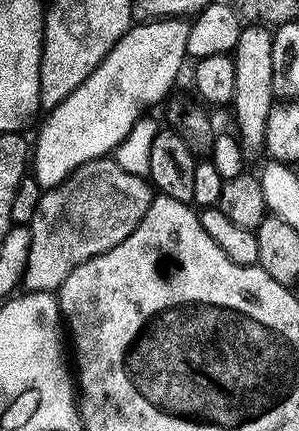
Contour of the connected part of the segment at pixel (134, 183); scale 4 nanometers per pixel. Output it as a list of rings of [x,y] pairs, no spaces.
[[[101,157],[73,171],[58,187],[45,190],[40,208],[30,222],[32,244],[28,250],[28,267],[24,271],[23,286],[28,291],[55,292],[72,268],[85,263],[96,255],[103,255],[111,247],[117,247],[127,235],[144,220],[154,198],[154,191],[141,176],[121,167],[115,158]]]

